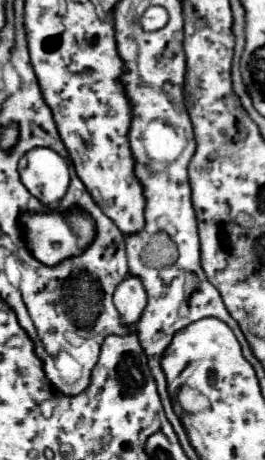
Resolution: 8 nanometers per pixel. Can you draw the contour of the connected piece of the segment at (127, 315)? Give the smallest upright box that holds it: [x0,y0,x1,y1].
[114,277,146,325]

